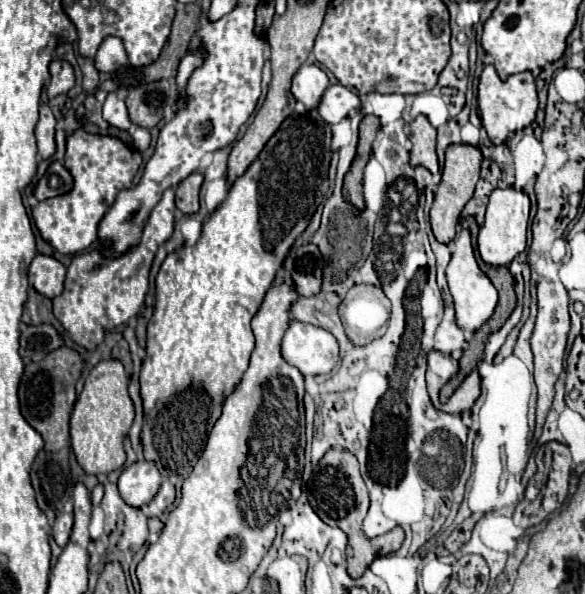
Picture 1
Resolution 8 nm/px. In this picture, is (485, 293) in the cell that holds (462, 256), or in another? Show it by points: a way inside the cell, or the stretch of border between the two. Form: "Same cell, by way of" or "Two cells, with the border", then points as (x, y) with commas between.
Same cell, by way of (467, 281)

